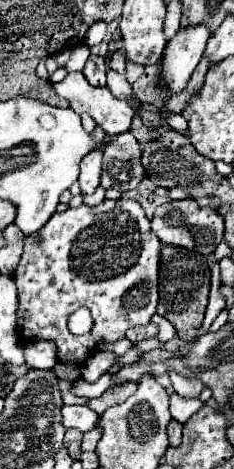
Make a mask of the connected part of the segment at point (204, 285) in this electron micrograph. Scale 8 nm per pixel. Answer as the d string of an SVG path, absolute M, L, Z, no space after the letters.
M164 244L160 250L160 270L158 270L158 314L174 324L178 330L178 338L192 342L198 336L198 328L204 320L204 310L208 304L210 290L210 268L208 260L188 248L168 246Z

